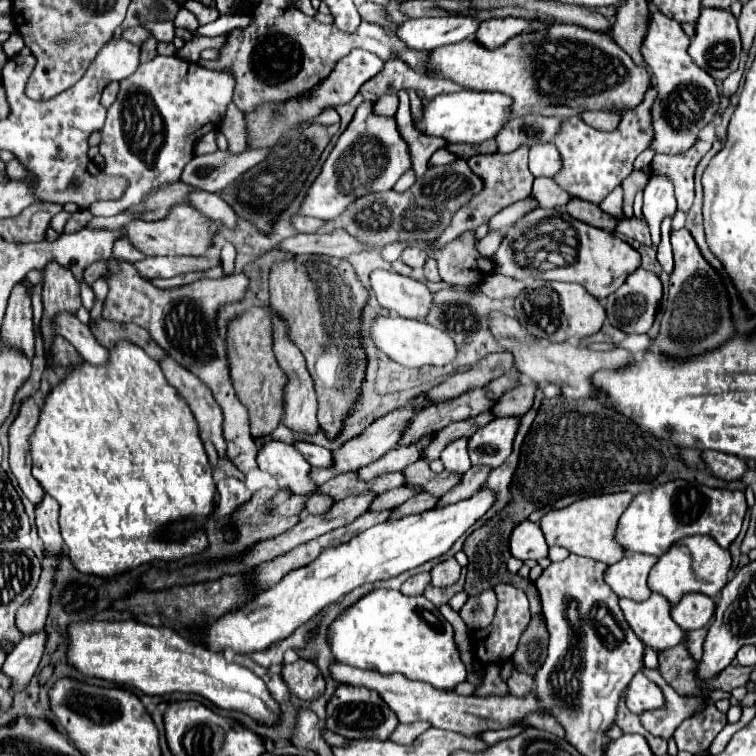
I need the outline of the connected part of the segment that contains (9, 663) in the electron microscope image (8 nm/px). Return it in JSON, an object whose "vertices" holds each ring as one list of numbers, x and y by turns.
{"vertices":[[44,631,32,637,22,637,16,649,6,657,6,663,2,665,2,673,12,679,10,685,12,693,22,693,28,687,42,659,44,641,46,641]]}

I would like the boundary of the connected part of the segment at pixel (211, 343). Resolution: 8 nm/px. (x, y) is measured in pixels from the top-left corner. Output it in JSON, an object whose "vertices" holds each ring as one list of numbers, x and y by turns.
{"vertices":[[108,259,108,271,102,275,108,283,108,297,102,307,102,317,118,323,136,323,144,327,152,339,180,365,190,369,194,375,200,377,202,383,206,383,216,403,222,407,224,413,224,439,226,439,226,457,242,471,248,473,250,469,256,469,256,443,250,435,248,427,248,413,246,407,238,401,234,395,234,387,228,377,228,361,226,361,226,345,218,337,214,317,220,305,242,299,248,277,244,273,234,273,222,279,200,279,184,287,176,289,156,289,148,279,140,277,138,271,130,263]]}

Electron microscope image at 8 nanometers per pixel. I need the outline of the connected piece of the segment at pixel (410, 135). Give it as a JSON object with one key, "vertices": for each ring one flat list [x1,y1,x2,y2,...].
{"vertices":[[408,125,406,129,400,127,400,133,408,143,410,157,412,157,412,169,416,171,416,177,422,177,422,173,428,167,428,159,432,157,432,153,436,153,438,149,448,145,444,141,438,141,436,137,426,137,424,133,416,133,414,125]]}

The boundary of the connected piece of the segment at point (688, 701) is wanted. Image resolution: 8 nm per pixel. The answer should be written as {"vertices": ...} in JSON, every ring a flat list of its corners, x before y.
{"vertices":[[666,693,666,703,660,709,652,709,640,715,644,729,656,737,672,737,676,727,704,705,702,697,684,697,678,693]]}

